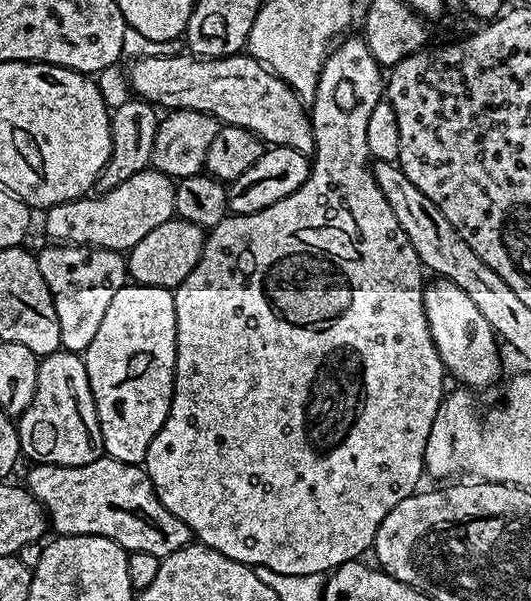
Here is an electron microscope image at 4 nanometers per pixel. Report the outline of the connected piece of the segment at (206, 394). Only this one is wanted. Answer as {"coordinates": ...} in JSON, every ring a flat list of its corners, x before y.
{"coordinates":[[346,36,330,52,325,59,325,64,321,67,317,90,311,102,315,152,311,157,309,177,303,183,303,187,299,187,291,195,271,203,271,207,263,207,263,211,225,216,215,228,208,230,203,255,199,259,199,263,195,263,195,271,191,271,191,275,187,275,187,279,183,279,183,283,173,290,175,323,177,324,177,362,175,363,177,373,173,377,173,398,167,419,163,423,163,427,159,427,159,435,155,435,155,439,151,439,151,447,147,447,147,455,143,462,145,473,151,479,155,495,159,495,163,507,167,507,167,511,171,511,171,515,175,515,175,519,183,519,183,523,187,523,187,527,200,544,227,555,227,559,235,559,244,565,267,567,281,575,315,575,316,573,328,575,343,563,364,558,366,556,364,553,368,554,372,550,373,540,379,531,379,523,383,523,383,519,387,519,391,507,403,503,403,499,418,492,420,485,417,484,420,483,421,477,423,478,425,473,427,435,431,435,431,423,435,423,435,415,447,393,447,388,445,389,447,370,433,342,425,314,426,274,423,272,423,266,415,247,411,247,411,239,407,239,403,227,399,227,399,219,395,219,395,211,391,211,387,199,383,199,383,191,379,191,379,183,375,183,371,168,371,158,367,147,367,119,371,119,371,111,375,111,375,107,383,99,383,69,377,64,375,55,371,55,364,39,360,36,348,37]]}

